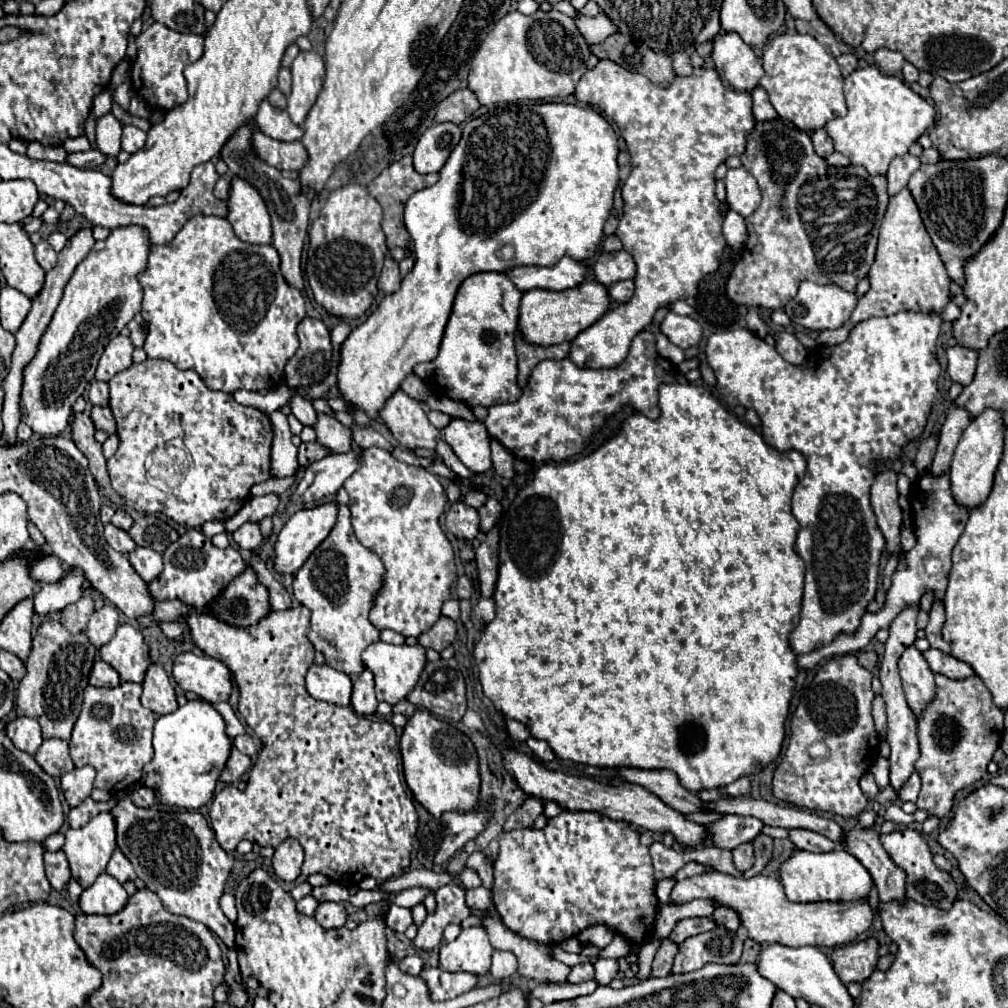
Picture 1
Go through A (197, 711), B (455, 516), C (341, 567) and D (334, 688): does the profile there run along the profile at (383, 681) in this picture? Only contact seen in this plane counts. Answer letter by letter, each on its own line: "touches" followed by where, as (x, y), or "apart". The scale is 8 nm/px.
A: apart
B: apart
C: touches (361, 658)
D: apart

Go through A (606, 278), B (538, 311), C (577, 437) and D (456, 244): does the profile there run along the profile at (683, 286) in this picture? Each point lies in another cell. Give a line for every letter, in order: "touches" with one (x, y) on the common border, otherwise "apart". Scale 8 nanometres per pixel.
A: touches (633, 260)
B: touches (589, 326)
C: touches (606, 368)
D: touches (602, 115)

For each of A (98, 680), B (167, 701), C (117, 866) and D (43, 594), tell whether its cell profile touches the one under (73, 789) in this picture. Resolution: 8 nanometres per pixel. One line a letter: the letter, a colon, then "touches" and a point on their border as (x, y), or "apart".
A: apart
B: apart
C: apart
D: apart

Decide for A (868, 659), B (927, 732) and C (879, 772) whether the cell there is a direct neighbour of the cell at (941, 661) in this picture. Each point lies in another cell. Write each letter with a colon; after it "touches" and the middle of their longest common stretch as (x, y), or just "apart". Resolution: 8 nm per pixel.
A: apart
B: touches (954, 678)
C: apart

